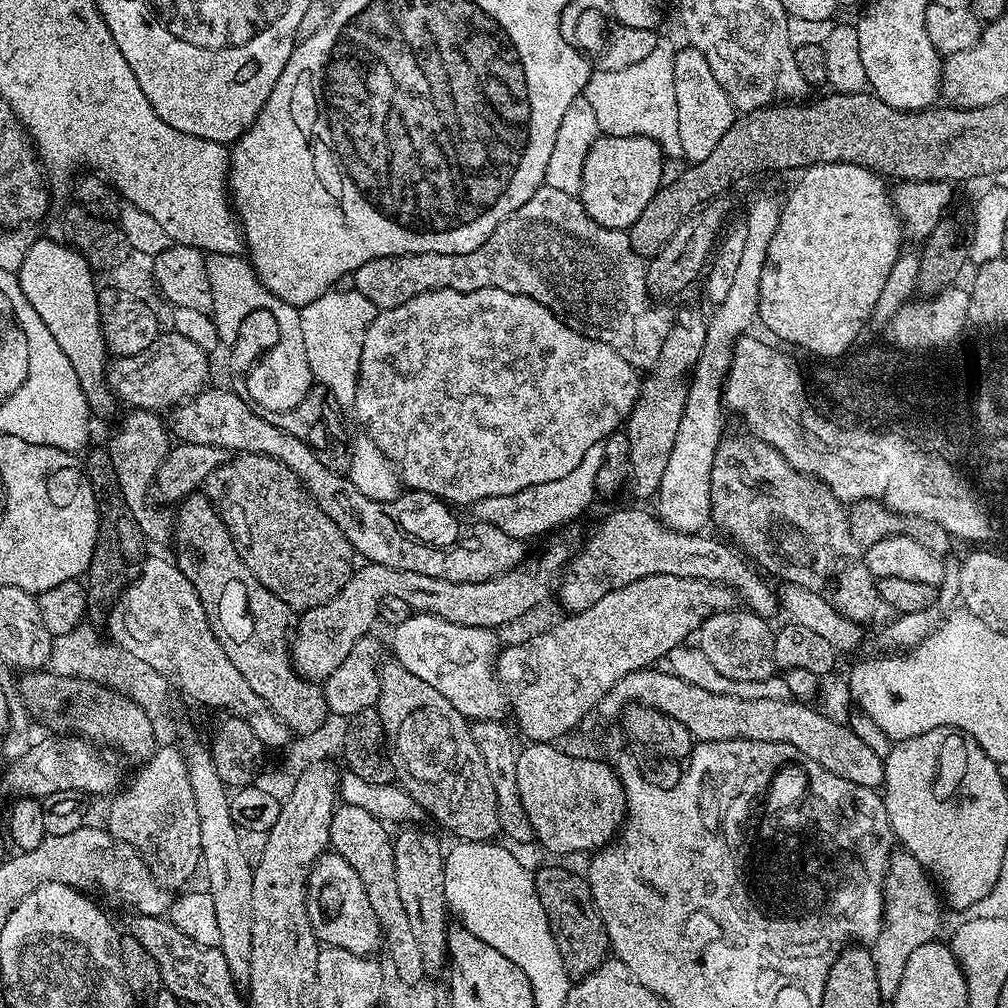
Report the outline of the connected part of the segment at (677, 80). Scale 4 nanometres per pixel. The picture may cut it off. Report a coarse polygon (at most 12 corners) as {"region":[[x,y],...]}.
{"region":[[674,58],[682,156],[697,164],[722,142],[734,109],[706,58]]}

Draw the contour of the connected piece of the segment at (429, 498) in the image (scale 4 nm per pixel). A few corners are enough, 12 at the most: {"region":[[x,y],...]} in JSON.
{"region":[[205,387],[171,413],[185,444],[298,474],[367,563],[486,582],[523,539],[408,490],[366,498],[241,393]]}

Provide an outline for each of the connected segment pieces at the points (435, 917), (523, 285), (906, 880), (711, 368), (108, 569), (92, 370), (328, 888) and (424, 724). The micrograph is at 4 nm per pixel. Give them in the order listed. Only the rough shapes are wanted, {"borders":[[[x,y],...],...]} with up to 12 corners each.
{"borders":[[[395,833],[394,874],[425,969],[444,968],[450,909],[440,840]],[[544,184],[470,254],[374,258],[377,310],[522,294],[637,370],[674,323],[627,231]],[[909,852],[889,859],[884,919],[870,951],[878,990],[940,932],[938,888]],[[756,200],[658,493],[659,519],[697,534],[724,432],[737,340],[757,323],[781,201]],[[107,447],[84,473],[100,529],[86,591],[108,606],[131,584],[146,541]],[[34,240],[20,289],[74,366],[89,409],[118,401],[86,258]],[[325,851],[308,875],[321,945],[372,956],[380,923],[348,857]],[[384,662],[399,787],[456,838],[500,832],[469,721]]]}

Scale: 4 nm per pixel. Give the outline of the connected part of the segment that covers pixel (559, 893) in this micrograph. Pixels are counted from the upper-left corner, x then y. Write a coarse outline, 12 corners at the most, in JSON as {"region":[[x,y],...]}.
{"region":[[535,869],[554,946],[573,977],[610,956],[591,886]]}

